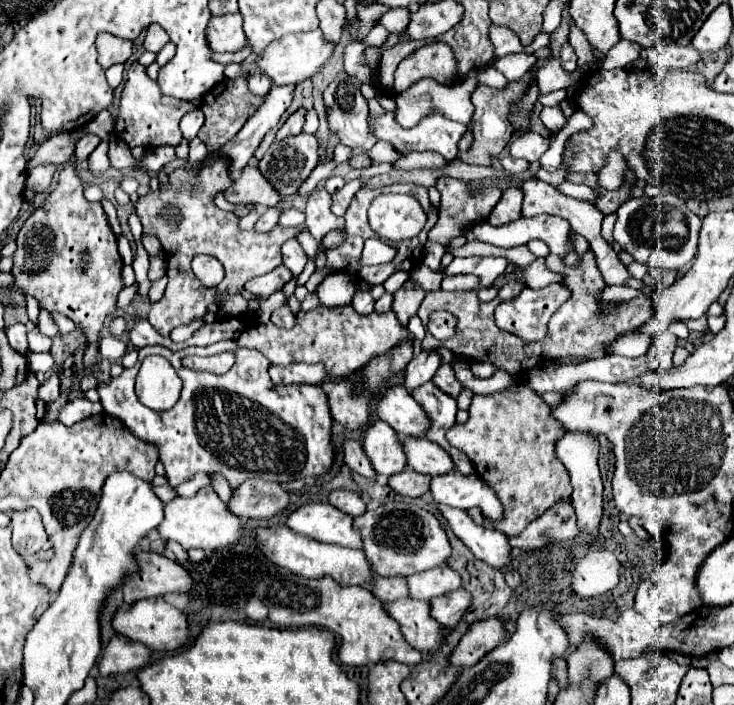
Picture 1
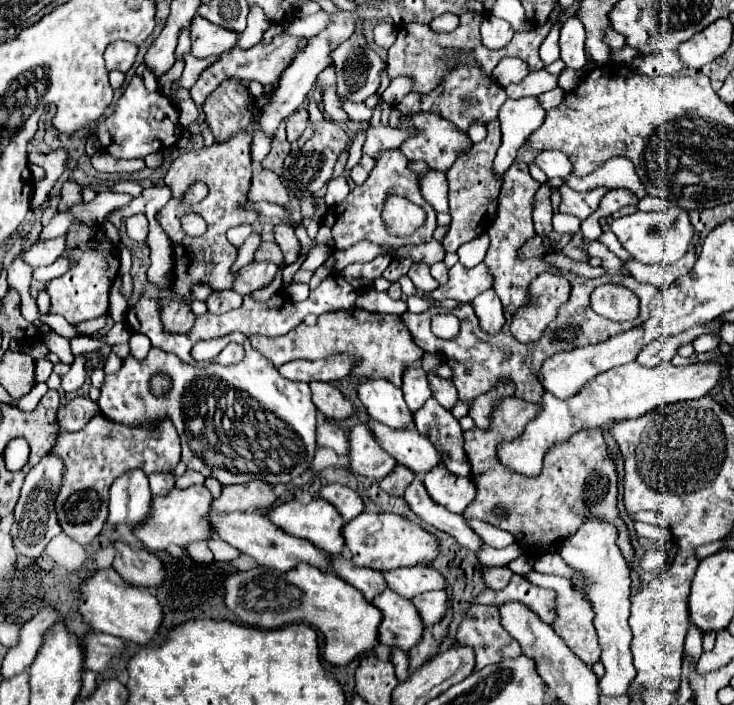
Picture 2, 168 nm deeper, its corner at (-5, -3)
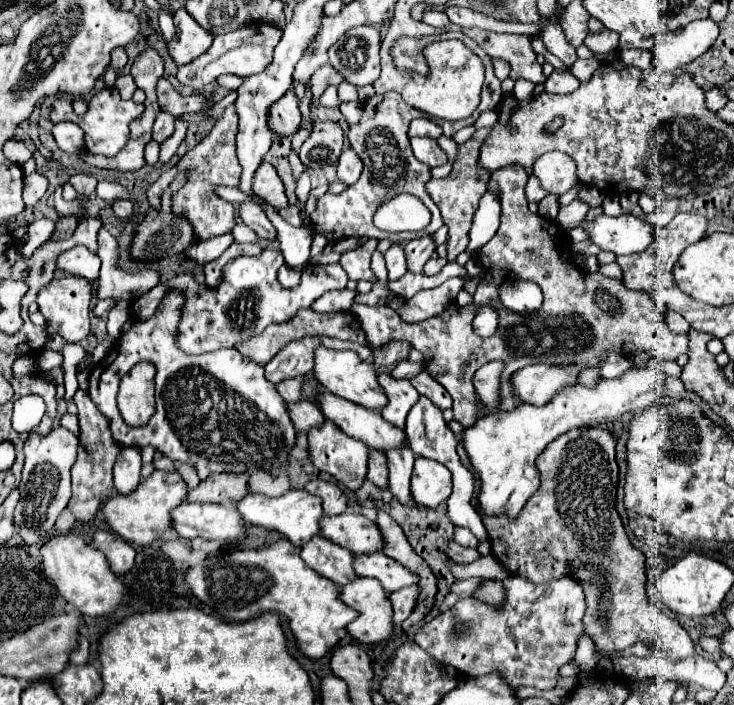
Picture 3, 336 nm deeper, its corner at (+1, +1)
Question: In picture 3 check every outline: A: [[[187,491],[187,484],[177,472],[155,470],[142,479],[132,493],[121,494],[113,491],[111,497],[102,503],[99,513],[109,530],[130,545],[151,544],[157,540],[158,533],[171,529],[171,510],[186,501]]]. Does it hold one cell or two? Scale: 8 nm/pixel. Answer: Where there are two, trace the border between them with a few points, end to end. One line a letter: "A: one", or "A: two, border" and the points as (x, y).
A: one

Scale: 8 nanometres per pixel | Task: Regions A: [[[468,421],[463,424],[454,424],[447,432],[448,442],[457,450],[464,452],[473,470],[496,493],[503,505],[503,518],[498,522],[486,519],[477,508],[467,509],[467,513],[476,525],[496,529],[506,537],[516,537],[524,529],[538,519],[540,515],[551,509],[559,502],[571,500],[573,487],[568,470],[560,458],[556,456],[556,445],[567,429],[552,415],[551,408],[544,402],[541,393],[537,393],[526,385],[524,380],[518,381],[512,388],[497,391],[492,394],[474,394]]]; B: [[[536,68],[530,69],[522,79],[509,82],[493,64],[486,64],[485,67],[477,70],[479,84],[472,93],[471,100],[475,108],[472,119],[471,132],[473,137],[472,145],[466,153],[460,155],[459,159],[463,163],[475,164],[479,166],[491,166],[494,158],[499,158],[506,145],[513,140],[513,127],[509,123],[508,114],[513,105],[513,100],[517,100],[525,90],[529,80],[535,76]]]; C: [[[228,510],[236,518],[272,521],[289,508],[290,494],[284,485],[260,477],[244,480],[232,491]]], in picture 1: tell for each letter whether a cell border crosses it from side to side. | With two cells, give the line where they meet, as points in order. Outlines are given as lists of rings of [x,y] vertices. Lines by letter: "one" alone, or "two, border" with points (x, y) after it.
A: one
B: two, border (509, 82), (504, 88), (499, 90), (485, 84), (478, 84)
C: one

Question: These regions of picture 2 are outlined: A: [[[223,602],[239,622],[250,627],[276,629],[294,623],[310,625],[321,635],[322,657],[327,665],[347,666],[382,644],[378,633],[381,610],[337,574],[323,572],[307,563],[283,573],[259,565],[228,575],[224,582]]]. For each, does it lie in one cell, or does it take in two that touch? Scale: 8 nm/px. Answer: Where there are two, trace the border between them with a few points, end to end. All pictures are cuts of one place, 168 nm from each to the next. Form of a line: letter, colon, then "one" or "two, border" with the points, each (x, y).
A: one

